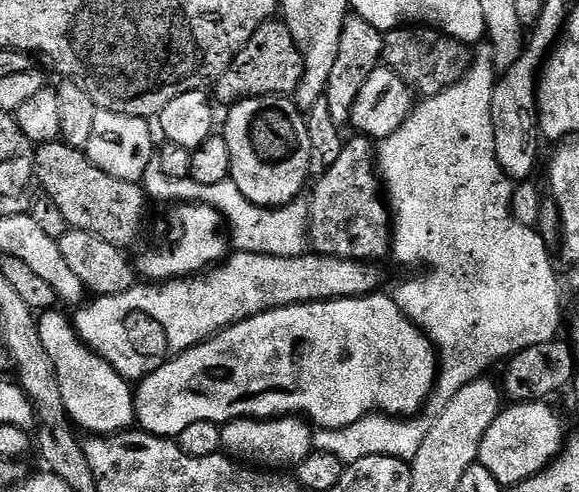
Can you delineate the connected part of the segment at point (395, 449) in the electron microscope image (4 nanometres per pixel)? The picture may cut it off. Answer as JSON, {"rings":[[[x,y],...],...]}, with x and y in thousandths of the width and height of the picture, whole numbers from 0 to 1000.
{"rings":[[[656,839],[630,843],[620,856],[591,868],[587,876],[549,874],[544,884],[544,909],[549,917],[563,917],[589,933],[601,945],[627,929],[682,929],[712,937],[717,921],[724,921],[724,904],[731,904],[731,888],[744,872],[748,852],[737,848],[674,848]]]}

